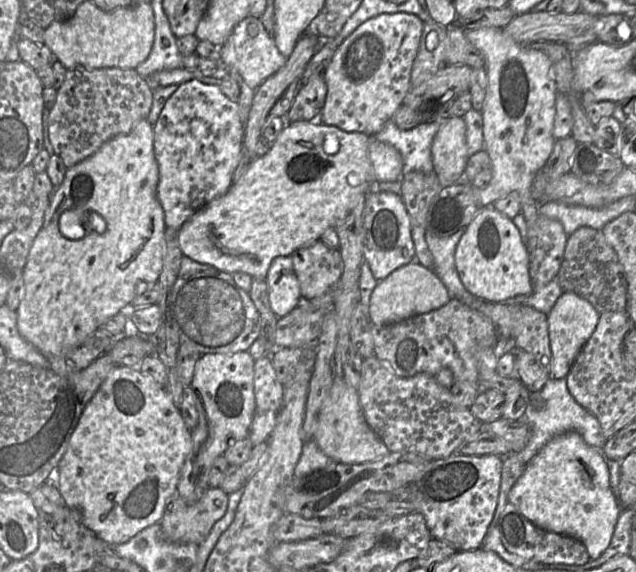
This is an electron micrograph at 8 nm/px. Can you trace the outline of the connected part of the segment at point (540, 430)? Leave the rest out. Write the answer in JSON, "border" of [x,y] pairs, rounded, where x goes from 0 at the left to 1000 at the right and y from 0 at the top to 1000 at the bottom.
{"border":[[[865,659],[852,682],[847,684],[847,692],[854,703],[852,710],[844,712],[844,706],[832,705],[825,722],[816,733],[825,738],[835,752],[832,771],[819,788],[799,795],[811,794],[819,809],[827,815],[862,771],[896,753],[910,757],[923,776],[947,787],[954,767],[947,759],[942,734],[914,710],[896,689],[890,661],[876,663]]]}

